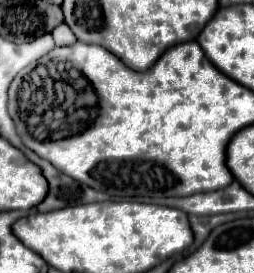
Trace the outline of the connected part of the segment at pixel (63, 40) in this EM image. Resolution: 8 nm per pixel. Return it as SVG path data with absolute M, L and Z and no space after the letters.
M59 24L53 30L53 40L55 40L55 46L69 46L69 44L75 44L77 42L75 34L71 32L71 28L67 24Z

